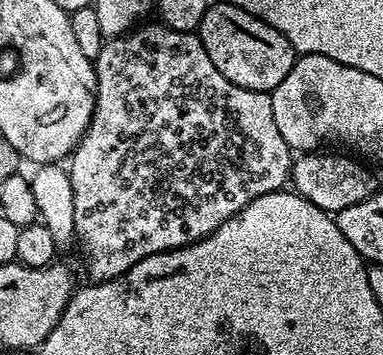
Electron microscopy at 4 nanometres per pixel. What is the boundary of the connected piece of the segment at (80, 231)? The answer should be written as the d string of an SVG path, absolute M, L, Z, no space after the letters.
M162 25L142 27L126 35L120 35L117 39L106 40L101 53L94 59L97 77L95 116L69 156L75 238L78 246L83 246L83 255L87 258L87 271L92 275L90 278L97 283L104 283L113 277L123 275L129 269L133 269L137 261L145 261L145 257L153 257L157 253L165 253L178 247L187 247L205 238L222 223L229 221L229 217L233 217L242 207L249 205L249 201L274 191L284 190L291 178L293 152L285 137L281 137L280 131L277 130L270 94L233 85L233 81L229 81L229 77L225 77L225 73L221 73L221 69L217 69L213 61L209 61L209 53L205 53L205 45L199 40L198 34L174 31Z

